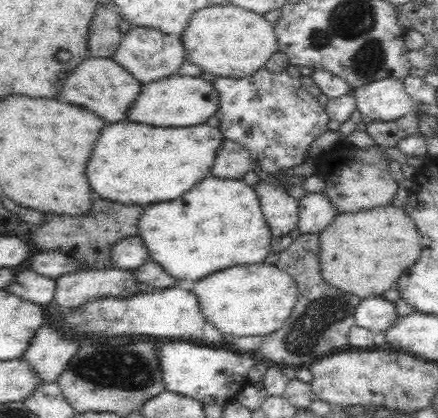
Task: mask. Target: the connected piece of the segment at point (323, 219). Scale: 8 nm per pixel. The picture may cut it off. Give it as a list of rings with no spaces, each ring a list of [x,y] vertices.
[[[322,192],[309,193],[300,199],[297,227],[302,234],[318,234],[339,214]]]

